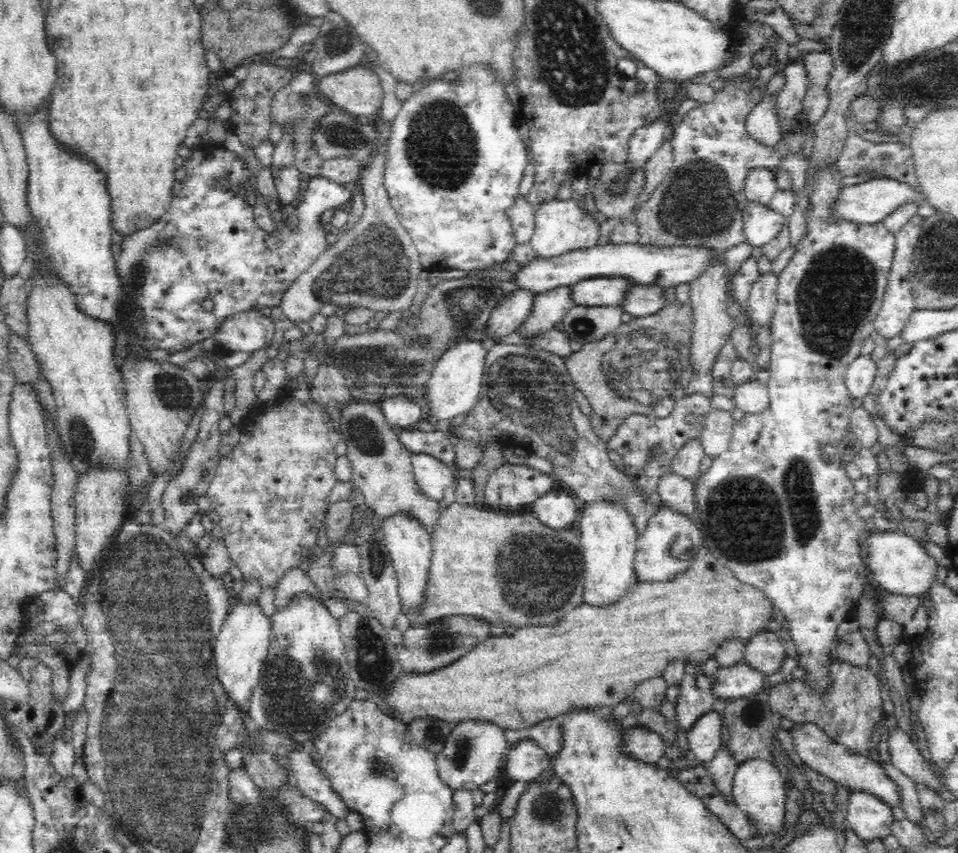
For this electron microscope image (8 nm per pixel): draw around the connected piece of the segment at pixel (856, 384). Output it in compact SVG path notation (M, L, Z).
M868 354L854 358L845 373L845 382L854 398L863 398L874 384L878 372L878 362Z

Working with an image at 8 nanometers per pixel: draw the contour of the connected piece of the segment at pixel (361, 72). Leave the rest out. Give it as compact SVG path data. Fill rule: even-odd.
M356 64L338 73L323 76L318 88L339 111L352 116L377 114L384 100L384 88L375 71Z

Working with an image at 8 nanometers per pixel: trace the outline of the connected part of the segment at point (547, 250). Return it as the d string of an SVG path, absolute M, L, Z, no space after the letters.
M573 200L544 201L535 212L535 229L528 240L529 251L538 258L556 258L576 250L593 249L600 242L600 224Z

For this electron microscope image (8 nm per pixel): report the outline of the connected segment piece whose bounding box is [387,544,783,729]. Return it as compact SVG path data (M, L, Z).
M702 545L695 557L692 559L690 566L680 576L673 581L664 582L662 584L652 584L650 582L640 582L640 584L631 585L626 592L626 596L622 596L621 601L617 605L610 606L608 609L592 608L591 606L580 605L574 609L572 613L561 618L552 626L542 627L524 627L512 632L511 635L490 636L484 638L482 642L478 642L472 650L466 651L460 657L453 660L449 665L443 666L441 669L434 670L434 674L402 674L402 678L394 684L392 694L388 696L387 703L390 704L398 713L396 720L402 720L404 723L410 722L412 717L418 715L432 715L444 718L444 720L456 722L461 718L482 717L490 721L496 721L498 725L506 728L524 729L528 726L540 724L540 722L550 721L558 716L566 716L566 714L602 711L610 712L617 704L620 704L627 696L631 696L634 689L640 682L662 677L666 672L666 668L679 662L680 664L698 664L712 658L713 654L721 649L726 643L740 643L744 648L753 641L755 637L766 634L770 631L772 622L781 622L781 612L778 610L776 603L763 593L758 587L750 583L742 582L737 574L728 568L720 559L714 556L714 553L706 546Z

